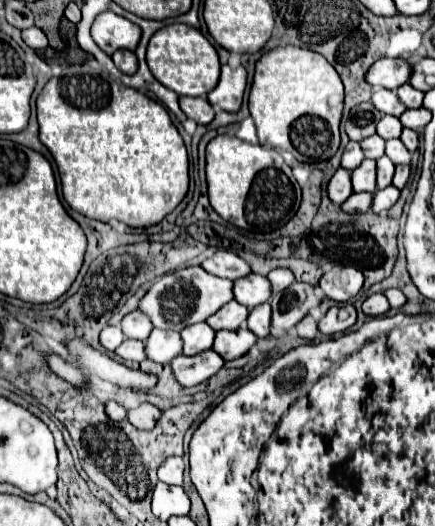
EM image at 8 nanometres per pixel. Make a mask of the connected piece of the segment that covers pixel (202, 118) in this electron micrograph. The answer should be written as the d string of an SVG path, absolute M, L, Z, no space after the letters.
M180 97L180 109L198 125L208 125L216 115L206 97Z

